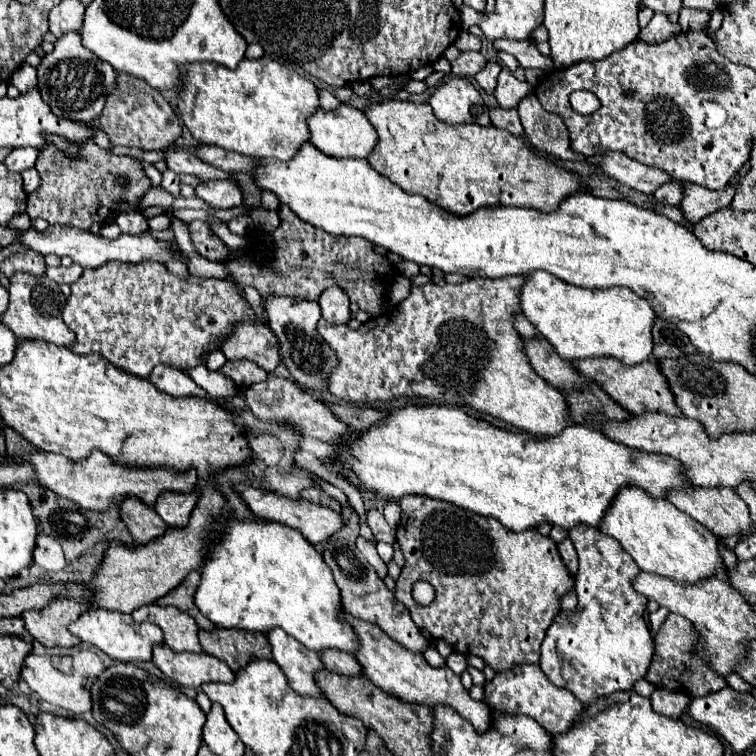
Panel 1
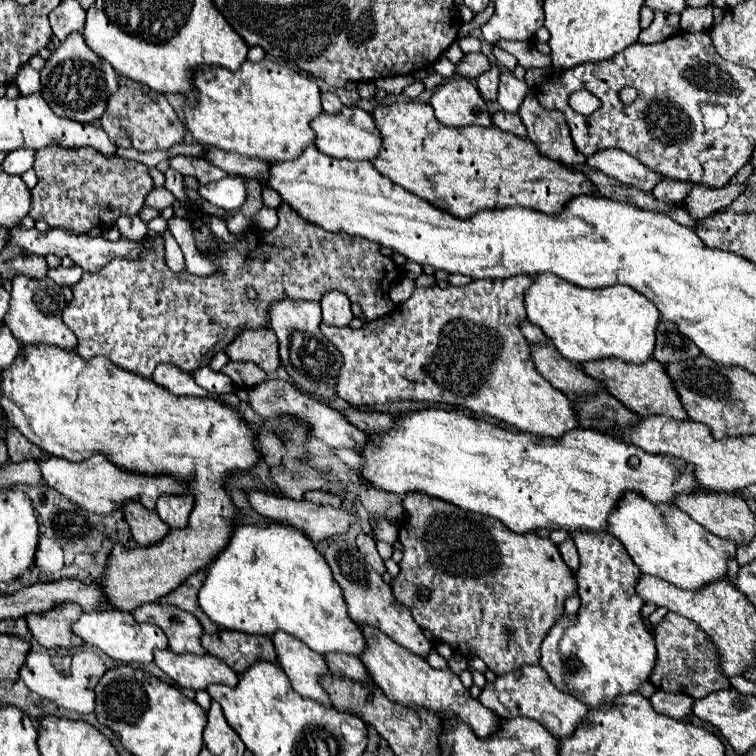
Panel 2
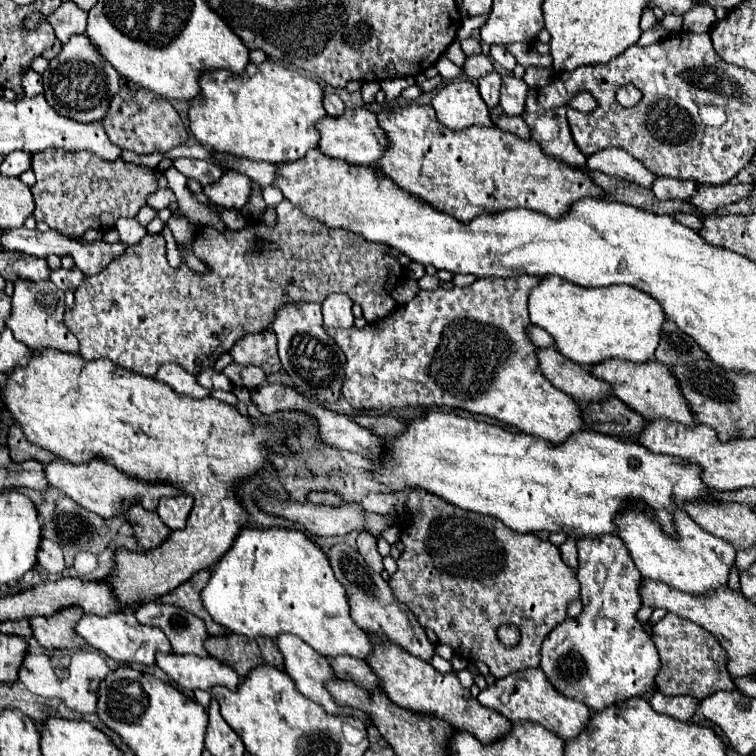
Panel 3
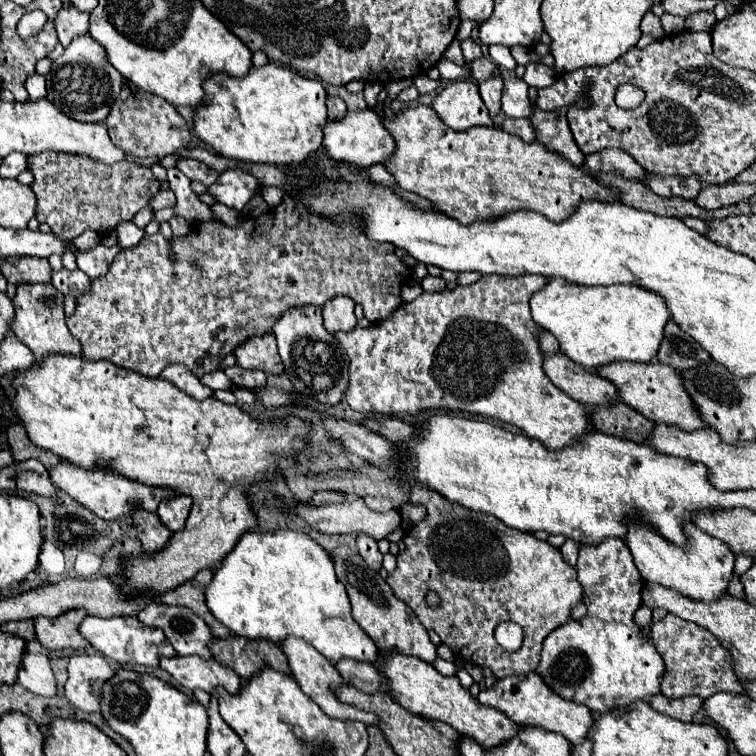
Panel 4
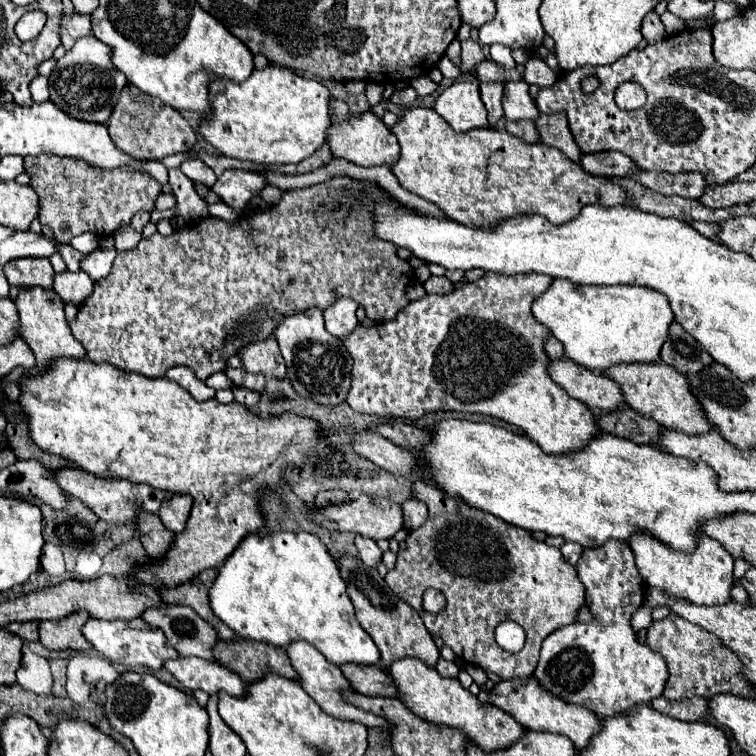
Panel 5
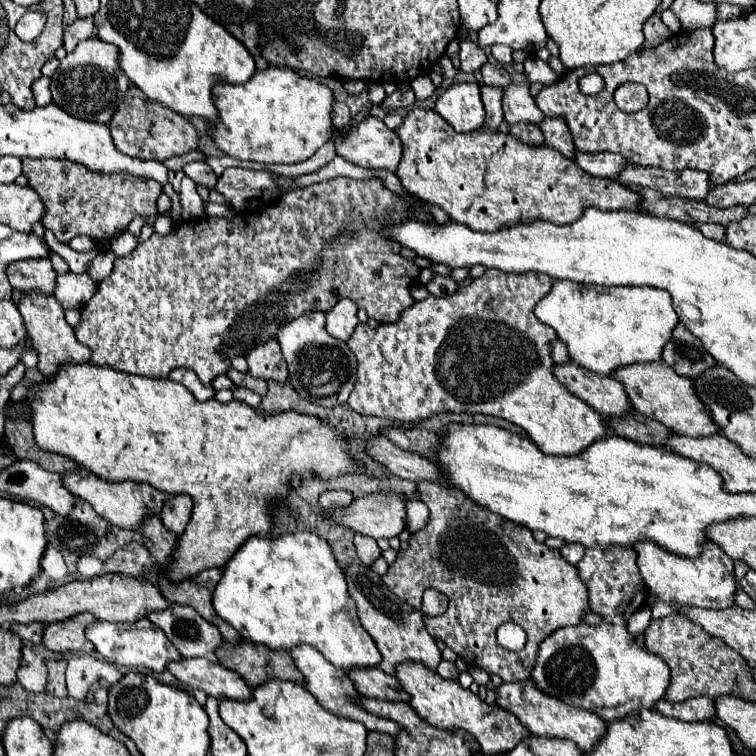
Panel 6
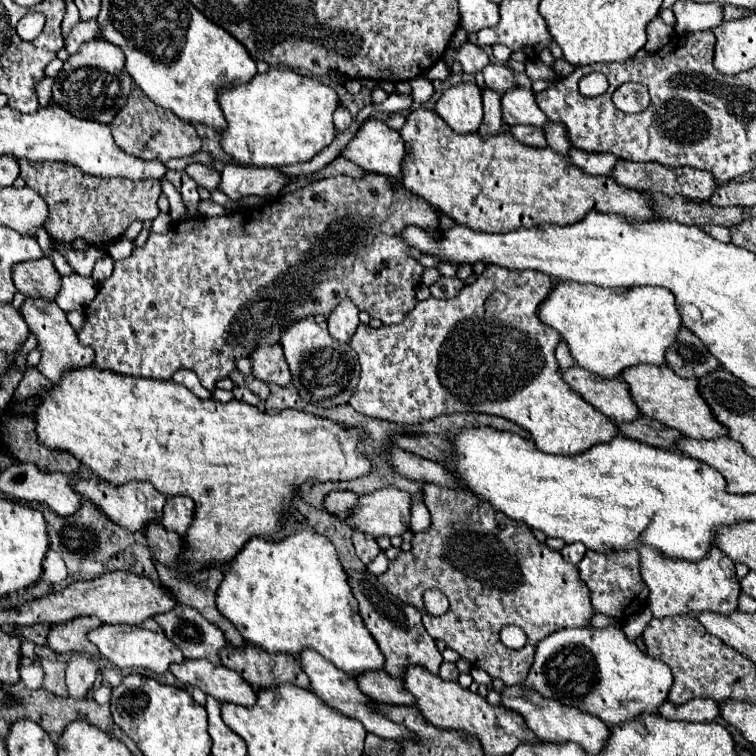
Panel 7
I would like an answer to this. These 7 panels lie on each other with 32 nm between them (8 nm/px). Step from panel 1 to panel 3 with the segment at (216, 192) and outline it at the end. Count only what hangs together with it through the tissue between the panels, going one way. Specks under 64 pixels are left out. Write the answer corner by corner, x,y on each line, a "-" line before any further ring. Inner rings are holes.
226,172
216,184
204,186
204,194
216,206
242,210
252,194
252,180
240,172

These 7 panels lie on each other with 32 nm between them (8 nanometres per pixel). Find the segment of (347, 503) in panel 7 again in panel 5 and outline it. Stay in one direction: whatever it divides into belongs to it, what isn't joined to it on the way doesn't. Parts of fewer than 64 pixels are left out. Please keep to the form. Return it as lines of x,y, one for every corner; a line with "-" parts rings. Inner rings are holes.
328,490
328,492
320,492
316,496
316,506
324,508
324,506
332,506
338,502
348,502
348,496
344,490

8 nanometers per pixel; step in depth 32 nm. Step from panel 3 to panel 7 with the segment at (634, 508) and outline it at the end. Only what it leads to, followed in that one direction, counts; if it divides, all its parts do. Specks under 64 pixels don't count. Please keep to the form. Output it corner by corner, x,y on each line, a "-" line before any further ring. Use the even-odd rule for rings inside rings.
640,548
642,556
642,580
646,582
650,596
648,608
654,618
664,616
698,616
702,612
716,612
720,616
730,616
738,610
740,598
740,582
734,572
734,562
720,552
720,548
712,548
712,552
700,562
684,562
684,560
668,560
652,552
652,548

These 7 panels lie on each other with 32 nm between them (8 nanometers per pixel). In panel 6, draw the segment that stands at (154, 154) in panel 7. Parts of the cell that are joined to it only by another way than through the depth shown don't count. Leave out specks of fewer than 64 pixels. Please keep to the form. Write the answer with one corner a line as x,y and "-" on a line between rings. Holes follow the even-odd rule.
130,86
124,104
120,104
116,114
112,116
110,130
116,148
140,160
164,162
172,156
182,156
198,148
198,134
194,126
170,108
164,108
162,104
148,100
148,96
144,96
144,92
140,92
136,86

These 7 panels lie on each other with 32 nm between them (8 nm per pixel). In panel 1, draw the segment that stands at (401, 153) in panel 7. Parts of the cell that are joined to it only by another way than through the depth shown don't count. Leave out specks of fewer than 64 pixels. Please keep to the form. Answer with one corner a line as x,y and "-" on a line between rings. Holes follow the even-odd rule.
342,104
334,112
326,112
320,108
314,116
308,118
308,128
312,134
310,144
314,144
320,152
336,158
368,158
378,144
376,130
372,128
372,122
368,120
368,116
362,110
346,104

